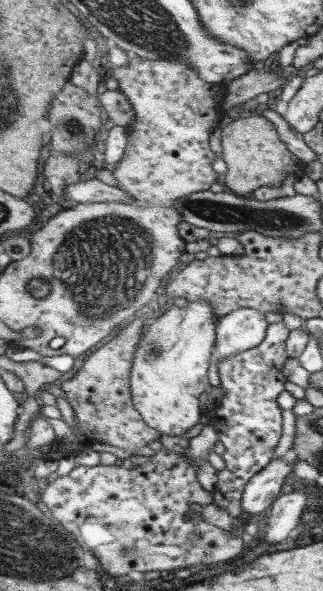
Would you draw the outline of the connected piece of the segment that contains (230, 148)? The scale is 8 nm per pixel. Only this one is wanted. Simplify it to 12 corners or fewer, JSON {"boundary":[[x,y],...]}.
{"boundary":[[264,115],[221,129],[223,185],[251,196],[304,164]]}

